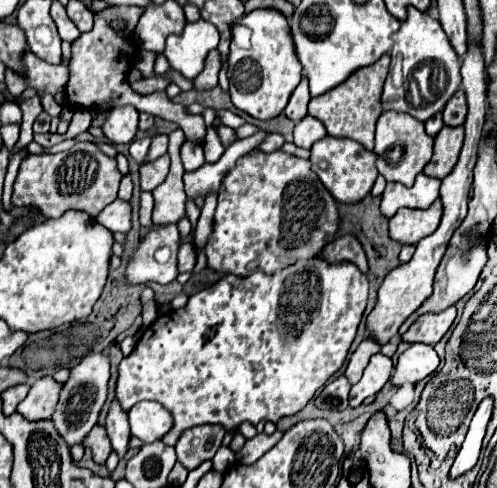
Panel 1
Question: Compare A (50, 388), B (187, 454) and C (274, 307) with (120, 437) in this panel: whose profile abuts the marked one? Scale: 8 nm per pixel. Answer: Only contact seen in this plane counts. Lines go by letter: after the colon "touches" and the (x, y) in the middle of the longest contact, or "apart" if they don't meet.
A: apart
B: apart
C: touches (120, 406)

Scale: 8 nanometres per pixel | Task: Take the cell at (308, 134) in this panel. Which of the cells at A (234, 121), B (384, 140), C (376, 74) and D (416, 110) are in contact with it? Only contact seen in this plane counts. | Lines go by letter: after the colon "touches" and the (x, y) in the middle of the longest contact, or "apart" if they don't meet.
A: apart
B: apart
C: touches (320, 121)
D: apart

